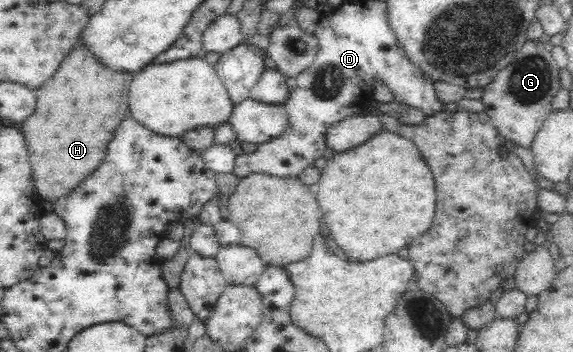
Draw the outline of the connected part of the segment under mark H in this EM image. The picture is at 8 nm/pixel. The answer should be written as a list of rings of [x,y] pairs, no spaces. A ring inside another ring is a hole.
[[[85,42],[72,47],[65,55],[59,69],[51,79],[36,89],[37,108],[26,118],[20,127],[23,131],[35,188],[43,201],[54,202],[56,198],[71,192],[95,167],[105,158],[109,142],[113,139],[115,129],[129,110],[129,94],[134,79],[142,70],[114,70],[97,58],[96,53]]]

